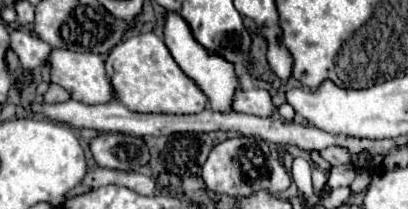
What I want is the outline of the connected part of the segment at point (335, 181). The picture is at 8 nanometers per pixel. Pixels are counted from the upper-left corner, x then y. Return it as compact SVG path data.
M353 165L331 167L331 171L329 171L329 179L327 179L327 183L325 183L325 191L329 193L329 191L341 187L341 185L351 185L353 179L355 179L355 175L357 175L357 173L355 173Z

